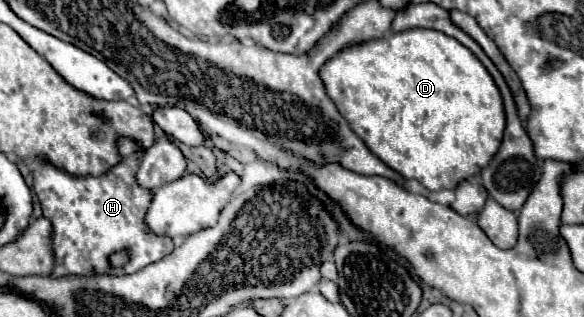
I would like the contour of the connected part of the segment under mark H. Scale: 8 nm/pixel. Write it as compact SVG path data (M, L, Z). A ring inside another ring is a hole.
M120 139L118 151L122 163L100 177L72 177L50 163L40 163L34 169L32 189L38 195L44 217L52 223L52 249L56 255L52 277L130 275L174 251L174 241L170 237L158 237L146 231L144 213L152 193L134 183L134 171L142 159L138 145L130 139ZM120 249L132 251L132 257L122 269L110 269L108 255Z

